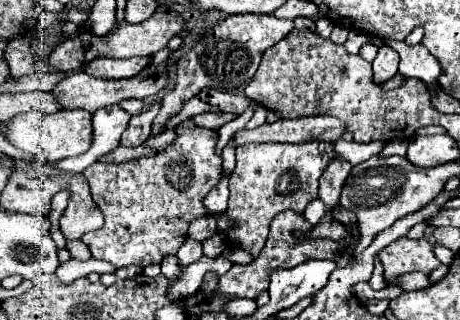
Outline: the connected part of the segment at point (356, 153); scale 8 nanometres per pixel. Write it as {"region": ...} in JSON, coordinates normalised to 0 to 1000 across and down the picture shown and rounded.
{"region":[[[735,438],[726,444],[730,481],[743,488],[752,506],[761,506],[765,519],[817,488],[830,475],[835,444],[804,444],[804,450],[778,450],[778,444],[752,444],[752,438]]]}

